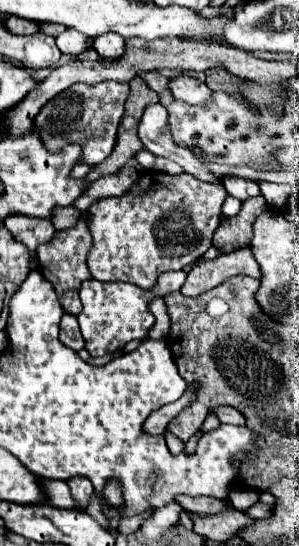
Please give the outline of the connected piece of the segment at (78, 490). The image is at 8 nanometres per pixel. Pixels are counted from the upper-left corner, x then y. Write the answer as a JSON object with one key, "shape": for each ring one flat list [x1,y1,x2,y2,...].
{"shape":[[72,476,72,480,66,480,66,484,70,486,72,496,74,496,78,508,80,508,80,510,86,508,88,502,90,502,90,496,92,496,92,492,94,492,92,482,90,482,86,476]]}

